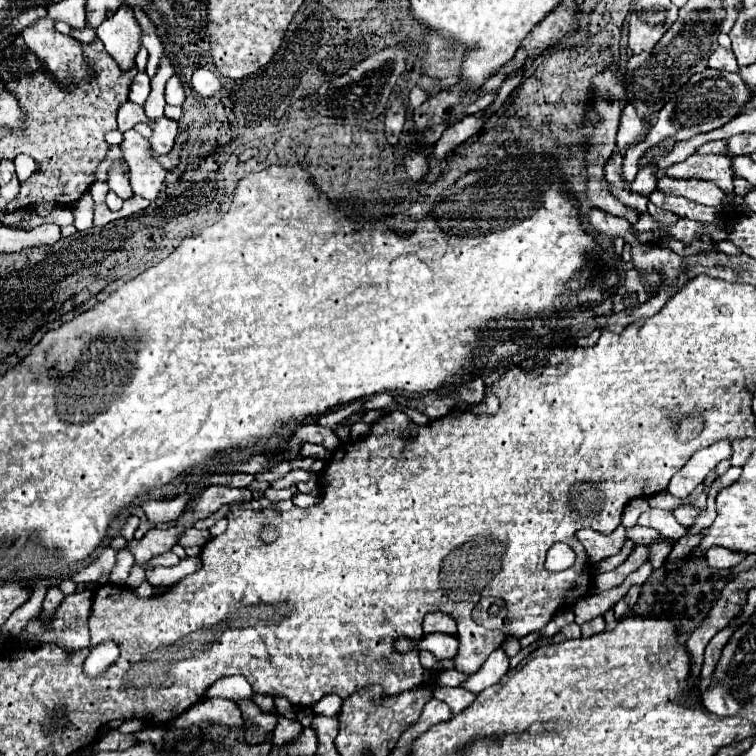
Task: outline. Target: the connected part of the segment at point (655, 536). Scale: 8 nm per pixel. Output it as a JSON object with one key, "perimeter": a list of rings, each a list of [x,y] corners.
{"perimeter":[[[632,526],[628,528],[628,538],[636,544],[652,544],[656,540],[662,540],[662,534],[658,534],[656,530],[650,530],[646,526]]]}

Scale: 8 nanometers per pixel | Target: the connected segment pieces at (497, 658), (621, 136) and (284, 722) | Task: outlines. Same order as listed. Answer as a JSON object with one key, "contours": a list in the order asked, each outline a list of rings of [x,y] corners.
{"contours":[[[[502,648],[494,650],[490,654],[490,658],[482,664],[482,668],[476,672],[476,674],[470,674],[462,684],[460,688],[472,692],[472,694],[480,694],[484,688],[488,686],[494,686],[500,682],[502,676],[506,676],[506,672],[510,670],[508,666],[508,656],[504,654]]],[[[628,104],[624,108],[624,114],[622,114],[622,120],[620,120],[620,130],[618,130],[618,150],[624,154],[628,144],[634,144],[634,142],[640,142],[646,138],[646,128],[648,128],[650,120],[648,118],[642,118],[636,110],[634,104]]],[[[282,718],[278,720],[278,726],[274,728],[274,740],[272,740],[272,748],[280,748],[288,742],[294,742],[300,732],[302,732],[302,724],[298,720],[288,720],[288,718]]]]}

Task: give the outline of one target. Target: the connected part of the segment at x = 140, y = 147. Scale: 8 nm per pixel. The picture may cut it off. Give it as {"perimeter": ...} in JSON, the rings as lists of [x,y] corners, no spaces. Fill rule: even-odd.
{"perimeter":[[[133,129],[126,131],[120,144],[122,156],[130,166],[130,180],[134,194],[154,200],[166,176],[166,168],[154,156],[148,140]]]}

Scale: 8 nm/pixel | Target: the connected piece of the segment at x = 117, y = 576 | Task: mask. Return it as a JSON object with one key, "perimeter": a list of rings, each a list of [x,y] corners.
{"perimeter":[[[126,548],[126,550],[120,550],[118,552],[118,564],[112,570],[112,574],[110,574],[110,584],[124,586],[126,584],[126,578],[128,578],[128,572],[130,572],[130,552]]]}

